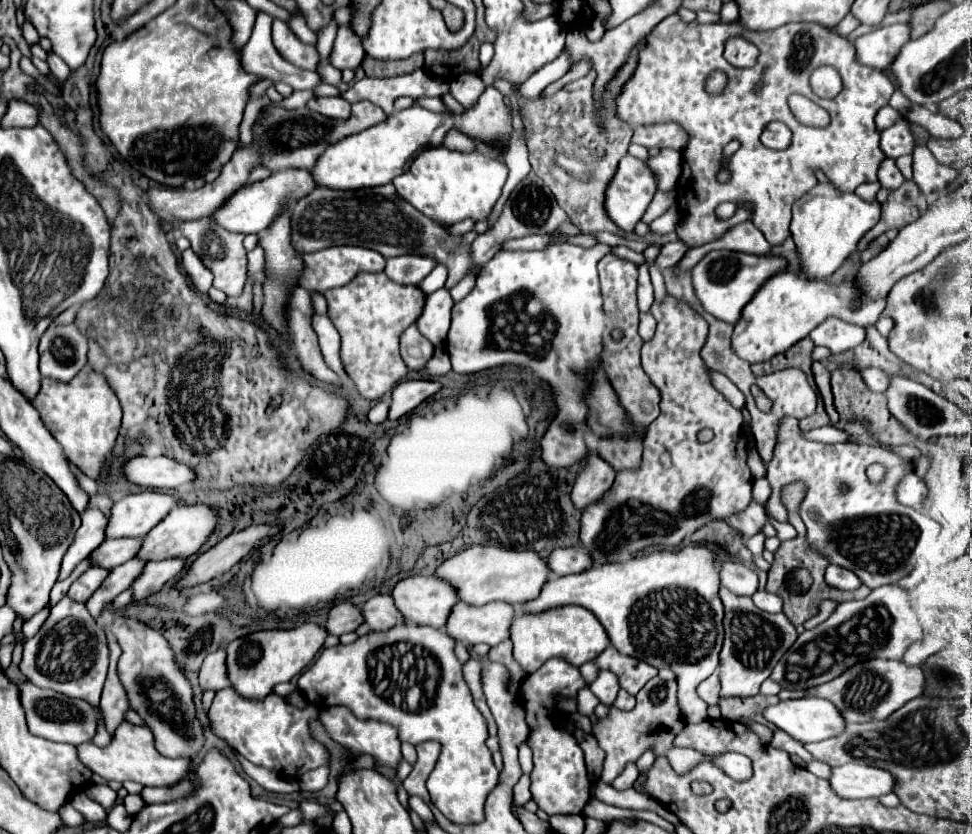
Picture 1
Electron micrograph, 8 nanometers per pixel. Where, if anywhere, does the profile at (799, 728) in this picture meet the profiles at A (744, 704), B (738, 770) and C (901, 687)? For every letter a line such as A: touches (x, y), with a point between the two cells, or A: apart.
A: touches (768, 705)
B: apart
C: touches (820, 697)

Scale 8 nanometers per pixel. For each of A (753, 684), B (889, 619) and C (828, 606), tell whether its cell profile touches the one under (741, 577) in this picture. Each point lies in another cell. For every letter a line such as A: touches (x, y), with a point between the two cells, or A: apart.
A: touches (735, 593)
B: apart
C: apart

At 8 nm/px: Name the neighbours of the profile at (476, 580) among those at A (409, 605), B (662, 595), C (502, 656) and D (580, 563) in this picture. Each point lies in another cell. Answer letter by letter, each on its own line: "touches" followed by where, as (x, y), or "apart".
A: touches (449, 584)
B: touches (537, 595)
C: apart
D: touches (547, 566)

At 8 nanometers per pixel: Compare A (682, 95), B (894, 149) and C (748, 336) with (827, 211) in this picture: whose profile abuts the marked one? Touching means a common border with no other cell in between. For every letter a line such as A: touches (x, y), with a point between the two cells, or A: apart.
A: touches (796, 201)
B: apart
C: touches (810, 278)

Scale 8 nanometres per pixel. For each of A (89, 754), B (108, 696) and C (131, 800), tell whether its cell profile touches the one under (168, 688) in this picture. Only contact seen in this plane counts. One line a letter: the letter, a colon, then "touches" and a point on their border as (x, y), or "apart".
A: touches (160, 751)
B: touches (118, 672)
C: apart

